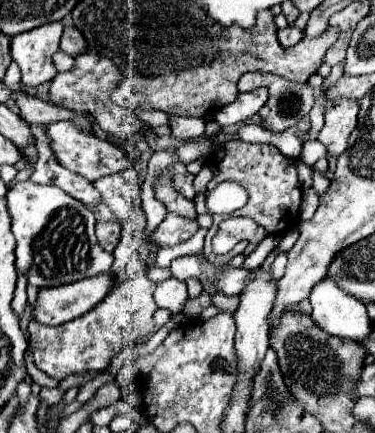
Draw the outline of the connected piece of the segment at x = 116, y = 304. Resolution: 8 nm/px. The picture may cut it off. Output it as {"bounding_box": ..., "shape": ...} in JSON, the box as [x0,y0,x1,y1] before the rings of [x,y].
{"bounding_box":[28,166,158,380],"shape":[[[130,166],[122,170],[120,174],[112,174],[108,178],[100,178],[94,182],[94,186],[100,190],[102,200],[106,206],[118,216],[122,224],[122,238],[118,248],[114,250],[114,264],[112,272],[118,278],[118,284],[114,290],[88,314],[70,320],[60,326],[44,326],[36,320],[28,324],[30,330],[30,352],[34,358],[34,364],[48,374],[54,380],[62,380],[70,374],[82,374],[88,370],[106,370],[110,366],[110,360],[124,350],[126,346],[132,346],[138,340],[144,340],[152,330],[152,314],[158,310],[154,302],[154,288],[156,284],[146,278],[146,268],[138,262],[138,250],[148,240],[144,238],[146,228],[146,216],[140,202],[140,180],[138,172]]]}

